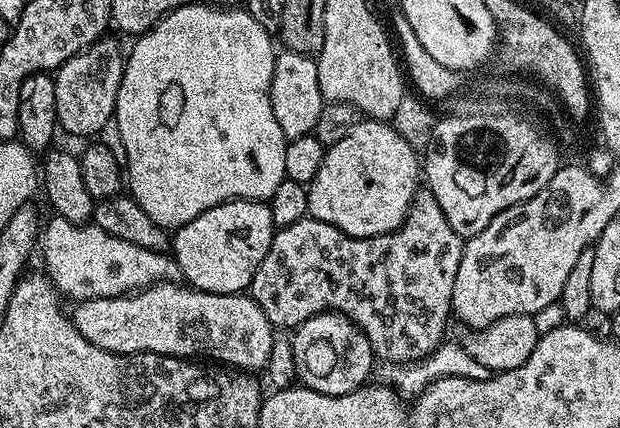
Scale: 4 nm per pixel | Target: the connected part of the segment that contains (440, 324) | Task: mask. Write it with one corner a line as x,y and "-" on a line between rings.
422,190
406,223
398,231
387,232
384,236
356,238
313,218
277,229
248,292
275,329
293,330
321,312
341,312
358,325
379,361
387,360
390,366
413,364
415,360
432,355
443,343
446,322
452,318
452,286
456,286
463,243
463,237
448,226
440,202
436,202
428,190

